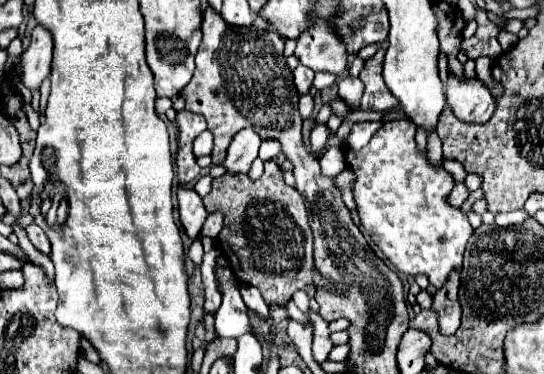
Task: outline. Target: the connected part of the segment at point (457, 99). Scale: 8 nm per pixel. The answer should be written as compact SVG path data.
M447 79L447 105L453 115L465 123L487 123L495 111L495 99L481 81Z

